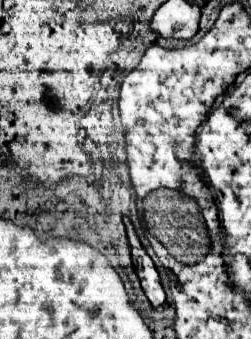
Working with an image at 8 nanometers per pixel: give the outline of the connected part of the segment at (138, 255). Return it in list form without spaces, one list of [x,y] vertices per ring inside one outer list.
[[[124,218],[124,224],[126,224],[126,232],[128,232],[128,240],[130,240],[130,248],[132,248],[132,262],[134,262],[134,270],[140,278],[140,284],[150,300],[150,304],[156,308],[156,306],[162,306],[166,302],[166,292],[162,288],[162,282],[160,282],[160,276],[158,276],[158,270],[152,262],[152,258],[146,254],[146,250],[142,248],[136,232],[134,232],[134,226],[128,218]]]

